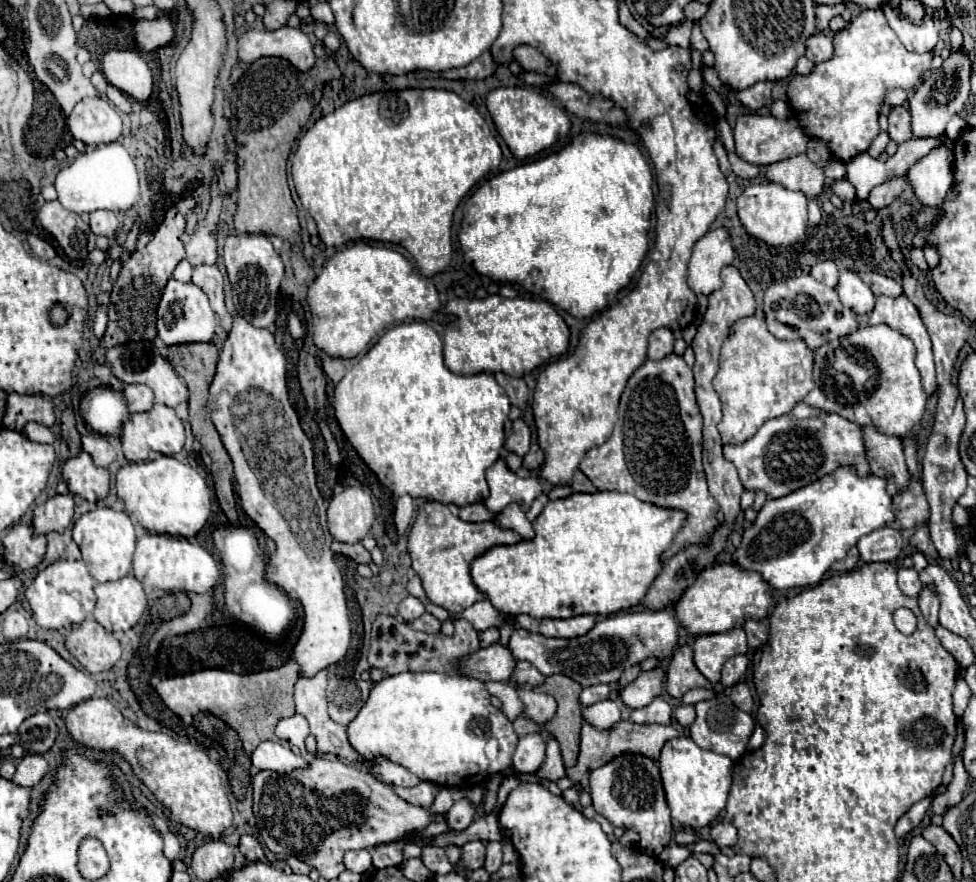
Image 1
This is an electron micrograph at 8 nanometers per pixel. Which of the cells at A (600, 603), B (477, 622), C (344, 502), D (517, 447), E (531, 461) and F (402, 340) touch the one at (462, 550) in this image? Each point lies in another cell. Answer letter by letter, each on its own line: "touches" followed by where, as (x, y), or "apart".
A: touches (483, 554)
B: touches (468, 606)
C: apart
D: apart
E: apart
F: touches (436, 501)

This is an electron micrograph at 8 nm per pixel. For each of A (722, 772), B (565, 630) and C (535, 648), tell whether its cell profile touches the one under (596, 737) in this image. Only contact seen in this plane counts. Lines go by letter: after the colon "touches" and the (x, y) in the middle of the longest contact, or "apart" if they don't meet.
A: touches (665, 743)
B: apart
C: apart

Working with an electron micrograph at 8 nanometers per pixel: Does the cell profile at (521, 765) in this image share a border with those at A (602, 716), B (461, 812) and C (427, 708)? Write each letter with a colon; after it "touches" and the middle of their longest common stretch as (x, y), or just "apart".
A: apart
B: apart
C: touches (514, 752)

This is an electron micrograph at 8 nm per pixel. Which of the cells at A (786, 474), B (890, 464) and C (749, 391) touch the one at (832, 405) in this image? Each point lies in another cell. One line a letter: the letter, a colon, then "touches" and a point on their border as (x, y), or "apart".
A: touches (832, 413)
B: touches (881, 431)
C: touches (812, 388)

